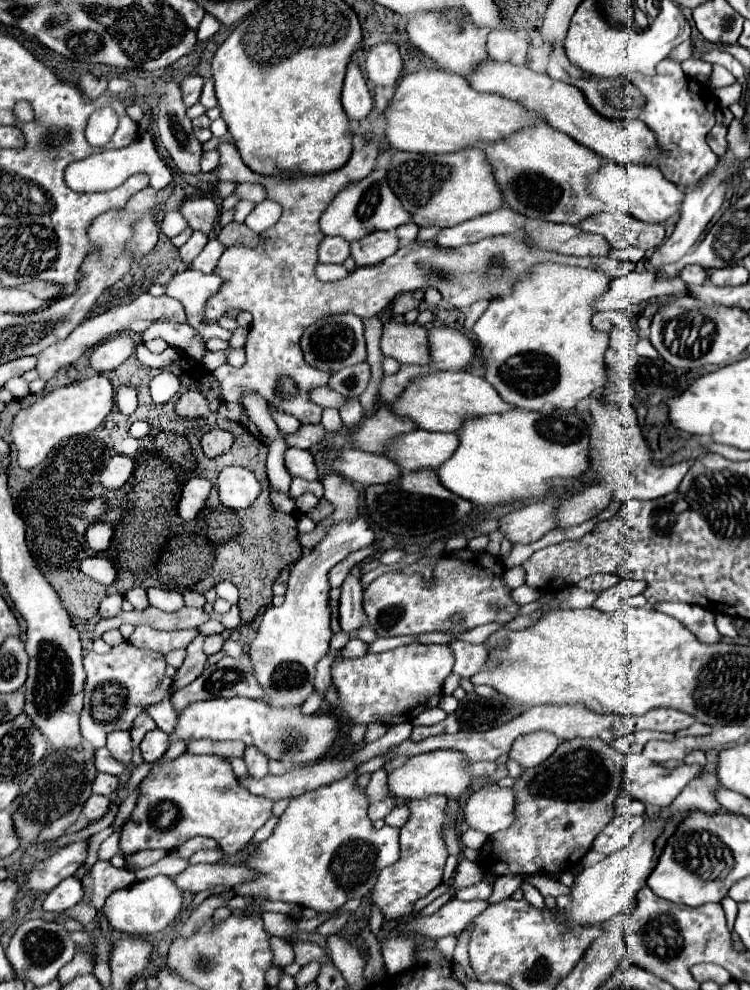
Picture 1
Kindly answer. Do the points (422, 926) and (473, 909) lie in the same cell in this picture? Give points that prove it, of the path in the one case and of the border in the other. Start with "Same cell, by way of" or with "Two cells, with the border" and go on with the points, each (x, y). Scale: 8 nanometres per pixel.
Same cell, by way of (425, 927)

